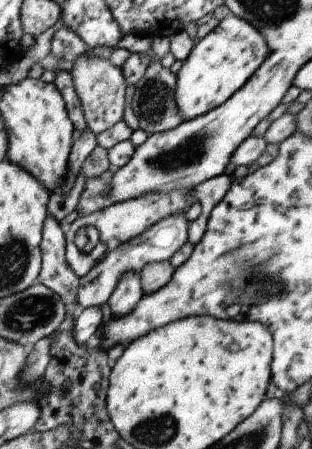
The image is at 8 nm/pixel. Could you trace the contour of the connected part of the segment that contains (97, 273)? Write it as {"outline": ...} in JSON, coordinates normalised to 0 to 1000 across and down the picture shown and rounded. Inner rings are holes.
{"outline":[[[583,477],[538,481],[484,501],[449,523],[401,537],[375,552],[349,559],[327,581],[304,588],[272,615],[250,619],[247,675],[266,688],[288,682],[317,684],[327,675],[343,675],[349,657],[359,653],[378,619],[410,601],[442,606],[487,584],[522,584],[542,579],[545,570],[580,550],[596,537],[596,512],[603,492]]]}

